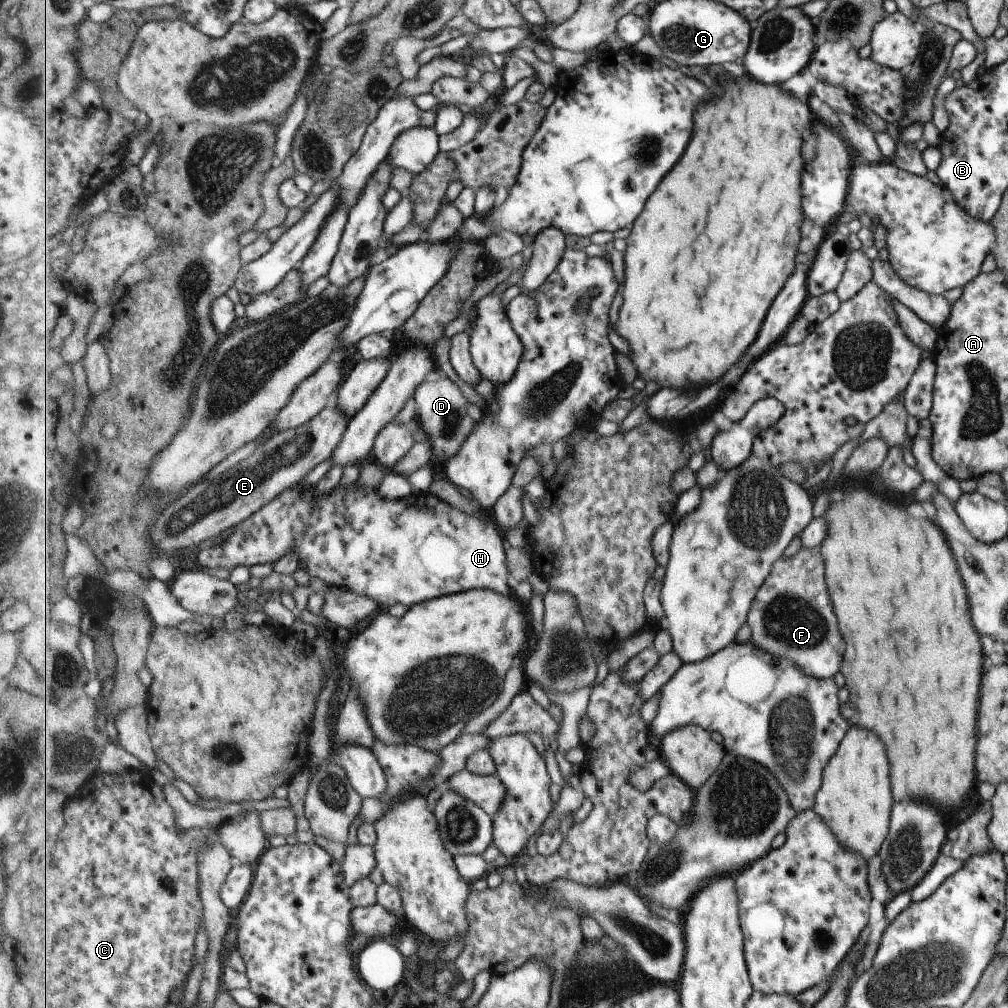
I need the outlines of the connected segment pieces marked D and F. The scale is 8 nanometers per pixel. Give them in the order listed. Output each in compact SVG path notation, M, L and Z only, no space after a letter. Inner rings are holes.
M448 377L438 381L425 381L414 394L414 400L415 418L427 434L430 434L430 443L434 452L441 456L444 454L446 461L452 459L458 454L467 437L473 433L474 426L477 425L467 408L469 400L461 392L461 388Z
M803 549L790 558L780 558L759 589L748 614L751 641L776 657L795 661L807 675L826 679L839 672L843 640L835 626L831 602L823 584L823 564L819 552Z

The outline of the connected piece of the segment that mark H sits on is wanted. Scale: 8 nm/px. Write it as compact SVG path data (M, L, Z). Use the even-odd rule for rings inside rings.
M299 483L284 490L275 500L262 506L259 512L240 522L221 544L205 546L200 552L199 562L203 567L223 567L230 572L237 566L275 564L294 551L300 558L299 566L309 576L324 580L330 588L343 586L361 596L371 597L385 610L396 602L410 609L428 600L471 589L489 588L506 595L513 594L508 581L507 543L504 532L496 523L487 524L473 518L429 492L414 492L407 498L389 500L379 494L377 487L355 483L346 487L337 485L330 494L324 495L318 495L316 488L317 485L306 487Z

